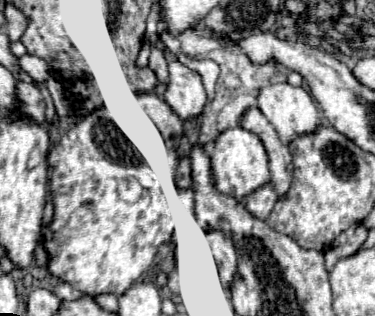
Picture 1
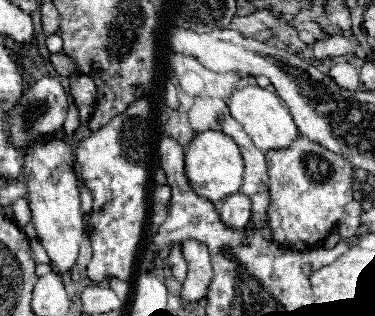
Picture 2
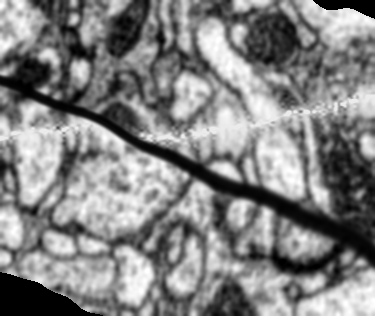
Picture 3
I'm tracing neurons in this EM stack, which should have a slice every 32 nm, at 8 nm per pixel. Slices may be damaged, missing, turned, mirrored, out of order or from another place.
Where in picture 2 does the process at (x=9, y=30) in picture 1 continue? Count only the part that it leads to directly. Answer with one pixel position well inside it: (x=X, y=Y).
(x=50, y=20)

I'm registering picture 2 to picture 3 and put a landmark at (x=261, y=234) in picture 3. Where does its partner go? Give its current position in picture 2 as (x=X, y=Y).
(x=260, y=227)

